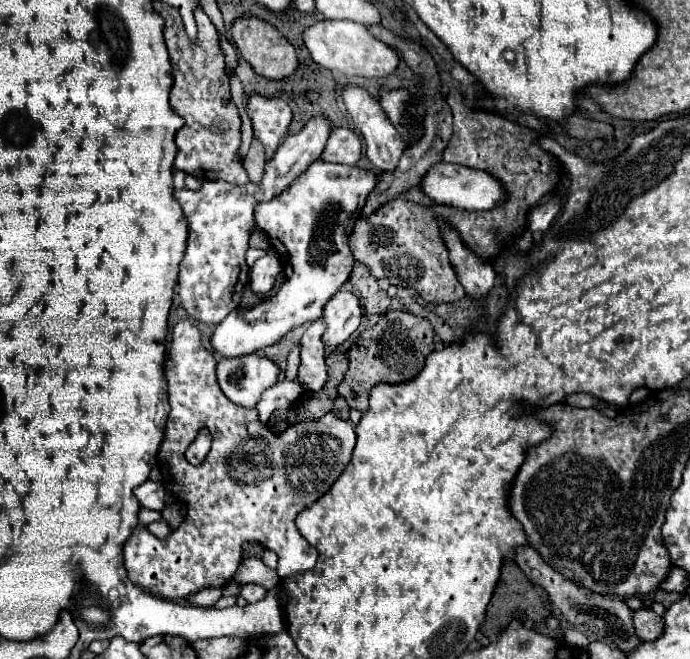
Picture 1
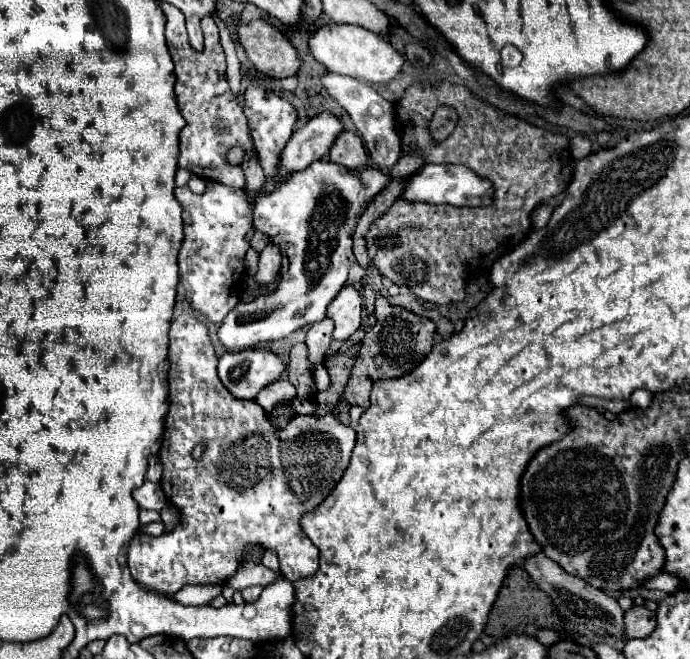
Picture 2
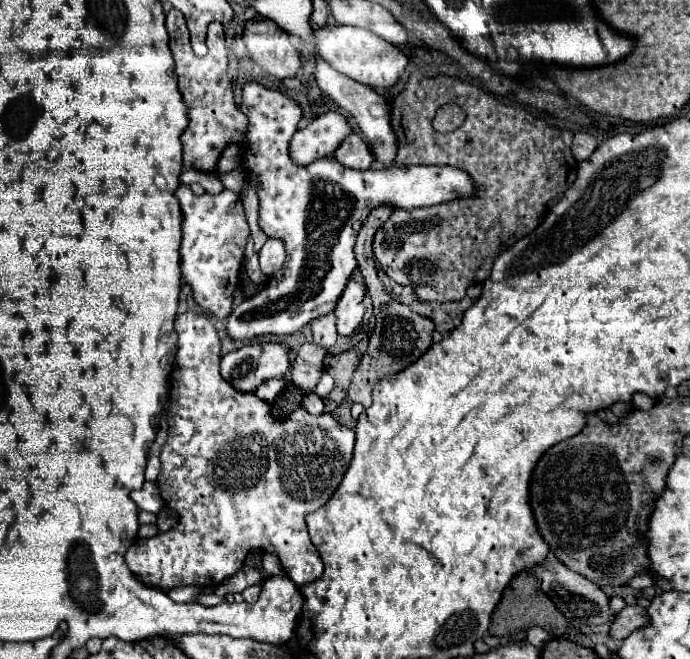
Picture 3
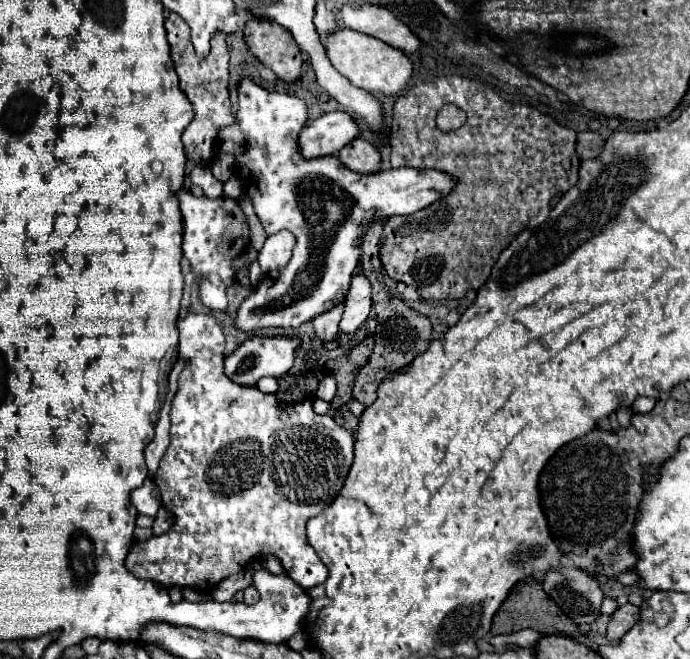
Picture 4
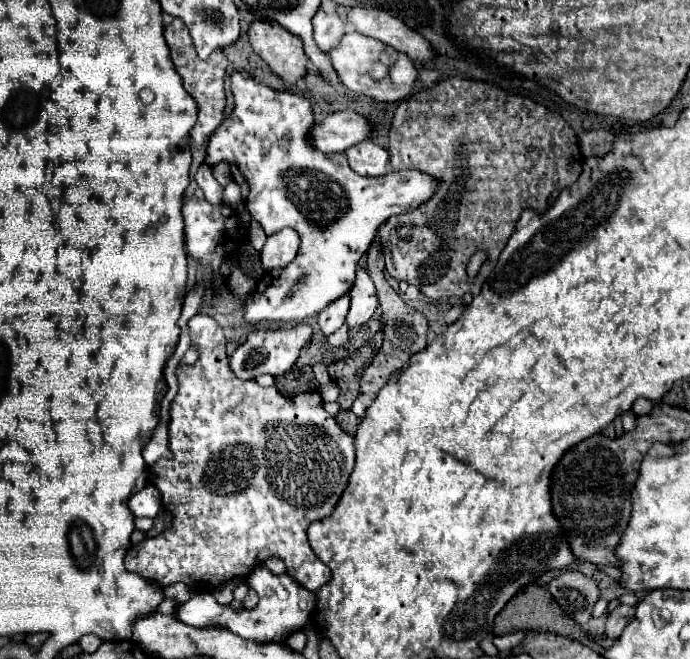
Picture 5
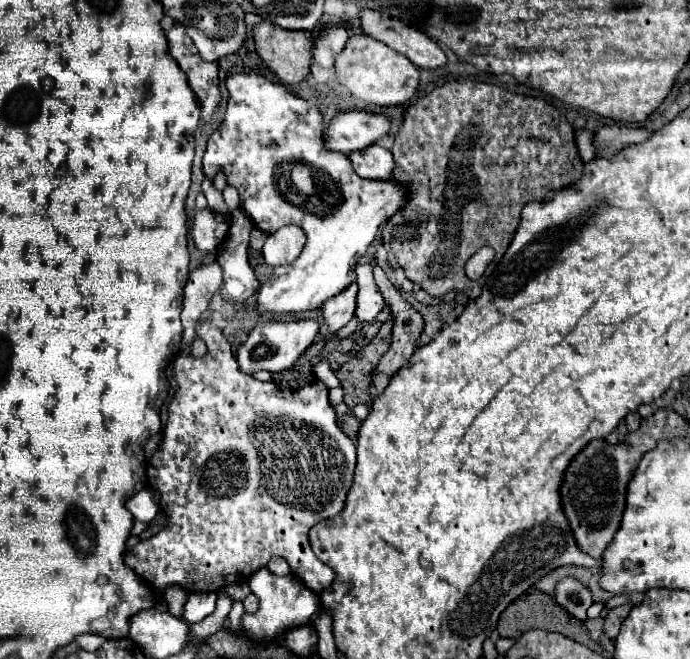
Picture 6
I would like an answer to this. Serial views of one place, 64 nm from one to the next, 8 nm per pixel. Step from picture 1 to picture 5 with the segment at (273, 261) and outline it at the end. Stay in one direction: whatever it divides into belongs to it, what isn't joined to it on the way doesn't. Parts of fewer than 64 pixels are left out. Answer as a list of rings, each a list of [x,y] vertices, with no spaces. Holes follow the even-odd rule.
[[[284,228],[272,236],[268,236],[262,252],[260,252],[260,262],[264,270],[278,270],[288,266],[300,246],[298,232],[292,228]]]

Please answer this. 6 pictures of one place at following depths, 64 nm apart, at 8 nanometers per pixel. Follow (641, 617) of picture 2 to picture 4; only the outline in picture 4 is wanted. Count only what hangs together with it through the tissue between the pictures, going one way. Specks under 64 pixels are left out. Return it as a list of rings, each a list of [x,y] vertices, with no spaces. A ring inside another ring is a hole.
[[[624,604],[620,606],[614,614],[612,614],[612,620],[608,624],[608,632],[606,632],[606,638],[610,642],[616,642],[620,640],[636,622],[638,622],[638,616],[640,616],[640,608],[634,606],[634,604]]]

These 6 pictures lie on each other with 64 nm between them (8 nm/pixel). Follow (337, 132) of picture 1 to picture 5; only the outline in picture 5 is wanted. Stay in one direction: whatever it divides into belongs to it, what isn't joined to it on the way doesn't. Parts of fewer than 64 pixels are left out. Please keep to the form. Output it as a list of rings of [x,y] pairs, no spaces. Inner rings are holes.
[[[364,140],[344,152],[350,168],[360,176],[384,176],[388,172],[388,152],[374,144],[372,140]]]

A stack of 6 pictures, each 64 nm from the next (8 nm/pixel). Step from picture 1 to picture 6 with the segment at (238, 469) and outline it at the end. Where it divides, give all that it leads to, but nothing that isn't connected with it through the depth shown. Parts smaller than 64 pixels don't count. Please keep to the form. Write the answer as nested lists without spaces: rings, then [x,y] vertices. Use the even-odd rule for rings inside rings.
[[[206,320],[198,328],[202,328],[200,338],[206,342],[210,352],[204,354],[202,358],[192,358],[192,356],[178,356],[176,358],[174,378],[178,382],[178,392],[174,394],[174,398],[168,406],[168,422],[164,428],[164,438],[162,438],[160,450],[148,460],[148,466],[146,466],[148,484],[160,492],[160,506],[168,514],[168,526],[164,530],[160,530],[156,536],[138,542],[132,550],[128,550],[124,560],[146,584],[150,584],[158,592],[162,592],[168,584],[180,584],[186,592],[218,592],[224,586],[248,580],[250,574],[254,570],[266,566],[272,556],[280,556],[288,562],[288,566],[292,568],[292,574],[298,576],[298,580],[302,580],[312,592],[320,594],[324,588],[328,588],[332,584],[334,570],[330,570],[324,562],[320,562],[314,556],[310,542],[308,542],[308,530],[314,524],[318,524],[320,520],[326,520],[342,510],[348,488],[352,486],[352,474],[354,474],[354,466],[356,466],[356,446],[338,428],[336,414],[334,414],[332,406],[328,404],[328,388],[322,382],[304,386],[302,390],[296,390],[296,392],[282,392],[272,382],[258,382],[256,378],[246,376],[238,370],[234,354],[232,354],[232,346],[216,324]]]

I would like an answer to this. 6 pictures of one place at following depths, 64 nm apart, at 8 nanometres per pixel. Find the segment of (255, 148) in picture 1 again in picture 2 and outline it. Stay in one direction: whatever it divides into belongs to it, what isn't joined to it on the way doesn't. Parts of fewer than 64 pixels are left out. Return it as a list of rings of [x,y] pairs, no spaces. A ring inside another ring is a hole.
[[[250,150],[250,152],[246,154],[246,160],[244,160],[240,166],[242,166],[244,174],[246,174],[246,190],[248,190],[250,194],[254,194],[254,192],[264,184],[264,180],[266,180],[256,152]]]

